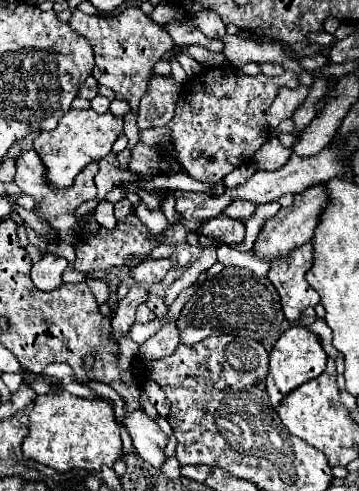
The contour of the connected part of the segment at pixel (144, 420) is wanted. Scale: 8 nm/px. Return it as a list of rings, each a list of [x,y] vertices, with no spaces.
[[[131,411],[131,415],[125,415],[125,427],[133,439],[133,447],[139,457],[159,471],[161,465],[167,461],[167,435],[153,419],[147,417],[145,411]]]

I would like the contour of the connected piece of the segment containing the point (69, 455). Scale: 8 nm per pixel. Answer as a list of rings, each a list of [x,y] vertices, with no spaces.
[[[69,393],[59,395],[43,395],[37,397],[33,403],[33,411],[29,415],[29,433],[23,441],[23,455],[29,459],[35,459],[43,465],[49,465],[57,471],[69,471],[69,469],[101,469],[101,465],[113,467],[117,459],[123,457],[121,449],[121,431],[113,415],[113,407],[105,399],[83,399]]]

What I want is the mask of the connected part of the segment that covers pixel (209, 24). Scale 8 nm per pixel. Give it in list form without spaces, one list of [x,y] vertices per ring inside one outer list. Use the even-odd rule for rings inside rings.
[[[201,11],[199,15],[195,15],[193,21],[199,27],[199,31],[209,39],[221,39],[225,35],[225,23],[219,19],[219,15],[211,11]]]

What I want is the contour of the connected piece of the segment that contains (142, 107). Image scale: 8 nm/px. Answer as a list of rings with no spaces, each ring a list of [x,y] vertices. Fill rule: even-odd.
[[[151,75],[145,95],[141,97],[137,111],[139,129],[165,127],[175,111],[175,99],[181,95],[181,85],[171,75]]]

